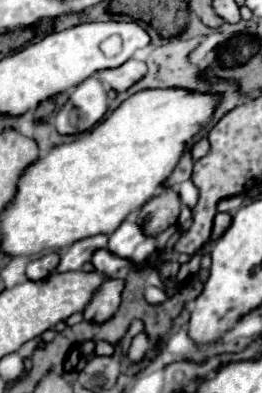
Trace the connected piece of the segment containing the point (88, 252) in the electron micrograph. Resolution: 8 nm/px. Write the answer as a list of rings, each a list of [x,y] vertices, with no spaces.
[[[99,234],[99,236],[91,236],[91,238],[83,238],[75,244],[71,244],[69,248],[65,248],[61,252],[61,262],[57,266],[57,272],[69,272],[69,270],[81,270],[85,262],[91,260],[93,252],[97,252],[99,248],[107,246],[107,236]]]

